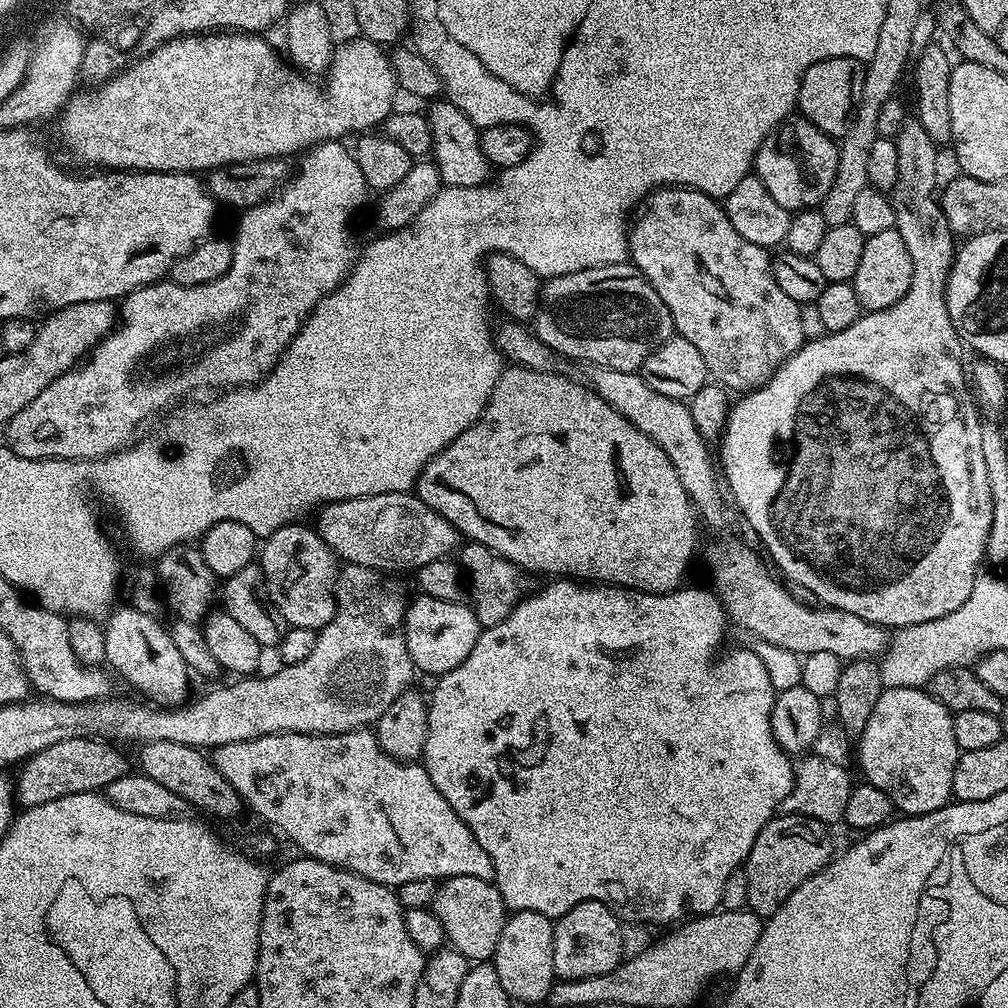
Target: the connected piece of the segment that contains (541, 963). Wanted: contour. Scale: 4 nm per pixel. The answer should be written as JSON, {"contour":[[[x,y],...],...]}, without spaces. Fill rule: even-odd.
{"contour":[[[534,910],[512,912],[502,926],[502,938],[498,938],[498,950],[490,963],[498,970],[502,990],[506,990],[513,1002],[536,1004],[547,1001],[552,985],[558,977],[554,970],[554,924],[549,917],[534,914]]]}

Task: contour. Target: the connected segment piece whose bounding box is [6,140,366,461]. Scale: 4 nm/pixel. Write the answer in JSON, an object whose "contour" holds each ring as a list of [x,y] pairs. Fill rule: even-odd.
{"contour":[[[340,140],[313,144],[299,160],[300,165],[297,168],[295,165],[294,171],[275,194],[258,206],[245,208],[239,213],[236,236],[231,237],[230,270],[222,274],[222,278],[202,286],[178,286],[170,278],[161,278],[155,284],[129,292],[118,304],[118,327],[92,347],[87,359],[54,378],[54,382],[50,382],[50,386],[30,402],[30,406],[22,406],[22,410],[8,420],[6,447],[14,454],[31,460],[101,460],[103,456],[128,447],[137,439],[136,431],[151,416],[159,417],[165,410],[179,405],[187,397],[184,395],[195,388],[231,390],[263,380],[299,334],[300,327],[318,301],[340,287],[345,276],[352,271],[358,255],[358,244],[356,248],[356,240],[352,237],[352,215],[364,204],[366,185],[349,145],[347,148]],[[247,308],[248,324],[230,333],[225,340],[218,341],[213,348],[206,349],[193,364],[164,372],[161,376],[136,376],[136,367],[163,340],[192,336],[211,324],[236,320]]]}

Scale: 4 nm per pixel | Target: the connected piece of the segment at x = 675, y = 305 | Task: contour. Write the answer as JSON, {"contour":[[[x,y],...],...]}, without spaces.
{"contour":[[[658,188],[647,196],[642,208],[645,212],[635,217],[628,233],[630,263],[648,279],[654,290],[658,290],[658,298],[666,302],[673,329],[702,354],[709,377],[717,385],[734,390],[736,394],[761,388],[777,368],[806,343],[800,305],[774,282],[769,253],[754,246],[754,242],[746,242],[746,238],[730,226],[730,218],[723,207],[696,188]]]}

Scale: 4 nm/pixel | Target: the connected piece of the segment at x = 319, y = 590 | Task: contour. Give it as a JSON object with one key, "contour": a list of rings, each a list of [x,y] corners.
{"contour":[[[293,522],[283,524],[274,534],[270,534],[263,541],[258,552],[258,563],[264,571],[266,586],[274,606],[280,611],[280,617],[285,625],[293,628],[325,628],[330,618],[336,612],[336,578],[338,575],[338,557],[336,553],[322,542],[315,527],[303,528],[303,523]]]}

